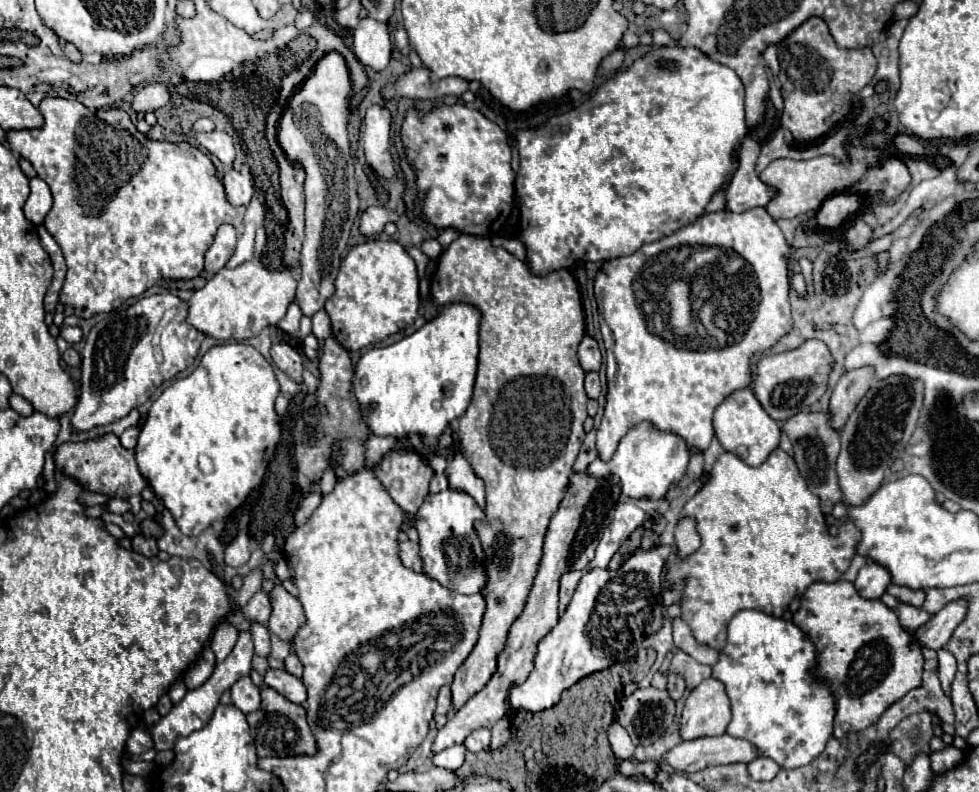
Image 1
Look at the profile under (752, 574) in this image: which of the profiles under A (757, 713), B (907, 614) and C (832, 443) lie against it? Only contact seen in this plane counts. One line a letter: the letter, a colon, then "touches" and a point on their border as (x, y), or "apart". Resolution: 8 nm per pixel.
A: touches (739, 611)
B: apart
C: touches (807, 485)

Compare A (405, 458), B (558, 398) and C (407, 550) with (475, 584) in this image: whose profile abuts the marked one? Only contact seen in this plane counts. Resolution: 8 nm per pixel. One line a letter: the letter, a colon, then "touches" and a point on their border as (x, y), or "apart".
A: touches (421, 504)
B: touches (481, 547)
C: touches (420, 556)

